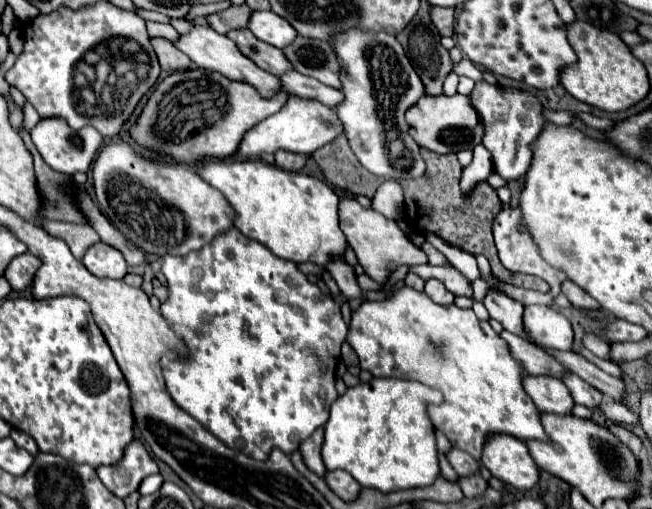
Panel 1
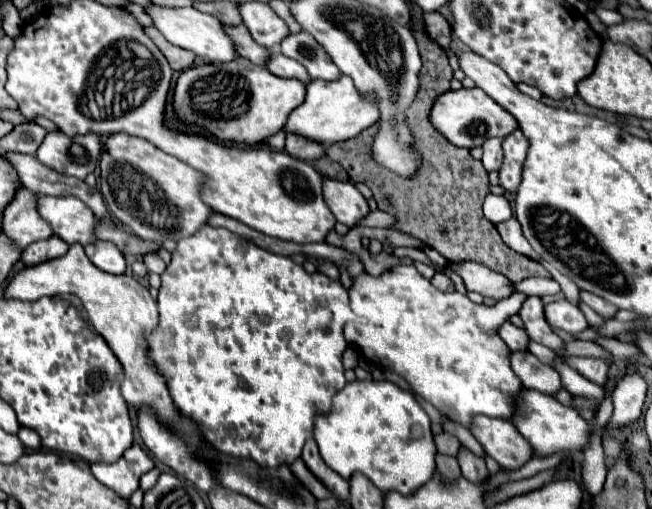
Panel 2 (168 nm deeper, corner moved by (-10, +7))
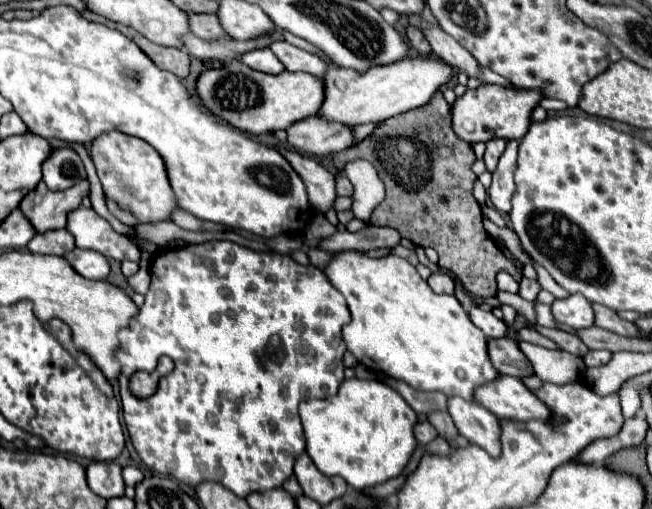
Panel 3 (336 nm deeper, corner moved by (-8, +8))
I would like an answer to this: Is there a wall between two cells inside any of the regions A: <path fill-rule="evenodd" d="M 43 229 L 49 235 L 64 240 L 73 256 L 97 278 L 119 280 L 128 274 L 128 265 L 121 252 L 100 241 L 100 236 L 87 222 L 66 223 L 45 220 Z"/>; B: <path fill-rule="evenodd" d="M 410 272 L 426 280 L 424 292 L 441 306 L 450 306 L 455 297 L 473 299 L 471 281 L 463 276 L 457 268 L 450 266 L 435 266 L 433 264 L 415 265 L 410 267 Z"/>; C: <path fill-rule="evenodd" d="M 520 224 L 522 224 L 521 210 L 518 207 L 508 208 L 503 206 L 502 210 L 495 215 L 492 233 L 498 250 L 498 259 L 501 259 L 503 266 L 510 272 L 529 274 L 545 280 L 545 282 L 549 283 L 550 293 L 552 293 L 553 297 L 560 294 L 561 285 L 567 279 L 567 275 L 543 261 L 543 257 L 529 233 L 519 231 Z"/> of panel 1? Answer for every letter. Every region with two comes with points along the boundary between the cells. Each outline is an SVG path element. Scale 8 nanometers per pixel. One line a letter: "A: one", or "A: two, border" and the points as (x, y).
A: two, border (100, 241), (93, 243), (84, 252), (80, 261)
B: two, border (426, 280), (430, 278), (438, 279), (456, 296)
C: one

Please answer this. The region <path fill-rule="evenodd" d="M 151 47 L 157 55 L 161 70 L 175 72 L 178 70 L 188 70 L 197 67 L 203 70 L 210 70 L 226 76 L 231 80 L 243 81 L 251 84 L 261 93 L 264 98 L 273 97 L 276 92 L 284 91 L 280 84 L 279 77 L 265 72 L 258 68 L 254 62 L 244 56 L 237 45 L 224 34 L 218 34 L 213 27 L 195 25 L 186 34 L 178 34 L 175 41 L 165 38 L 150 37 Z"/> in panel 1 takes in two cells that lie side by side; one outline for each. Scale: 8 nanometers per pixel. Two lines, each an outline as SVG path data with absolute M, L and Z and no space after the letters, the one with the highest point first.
M195 25L186 34L178 34L178 38L172 41L172 43L180 52L189 56L194 67L217 72L231 80L251 84L264 98L273 97L273 95L276 95L276 92L285 90L283 85L280 84L278 76L273 76L269 72L258 68L254 62L249 60L248 56L244 56L239 51L233 40L230 40L224 34L218 34L213 27Z
M150 37L151 47L157 55L161 70L175 72L192 69L193 63L189 56L175 48L172 41L160 37Z

